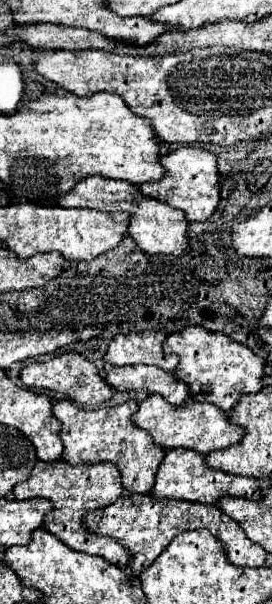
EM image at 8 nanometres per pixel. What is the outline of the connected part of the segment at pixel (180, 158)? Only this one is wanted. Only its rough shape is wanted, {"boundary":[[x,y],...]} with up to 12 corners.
{"boundary":[[199,146],[159,158],[165,174],[139,186],[207,220],[219,204],[217,158]]}

